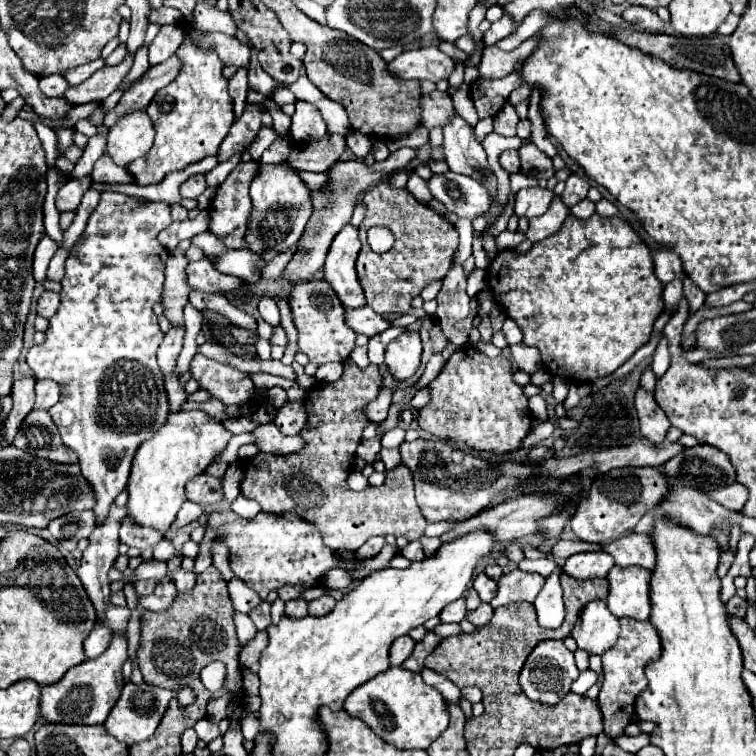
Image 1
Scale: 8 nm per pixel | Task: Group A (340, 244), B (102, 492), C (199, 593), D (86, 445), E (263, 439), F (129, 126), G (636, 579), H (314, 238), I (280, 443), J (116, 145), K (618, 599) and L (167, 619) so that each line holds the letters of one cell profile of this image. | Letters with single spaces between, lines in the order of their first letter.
A
B D
C L
E I
F J
G K
H

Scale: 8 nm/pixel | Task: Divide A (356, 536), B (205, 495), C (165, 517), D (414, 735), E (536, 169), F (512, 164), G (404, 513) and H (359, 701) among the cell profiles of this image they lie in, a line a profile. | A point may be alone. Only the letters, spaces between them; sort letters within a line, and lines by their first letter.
A G
B
C
D H
E
F

